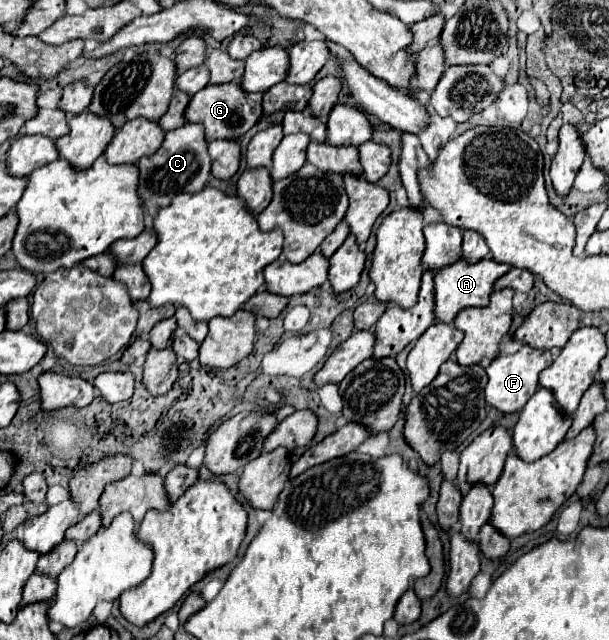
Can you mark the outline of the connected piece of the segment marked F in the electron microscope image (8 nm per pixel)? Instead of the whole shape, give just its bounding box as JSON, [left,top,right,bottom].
[486,346,554,412]

